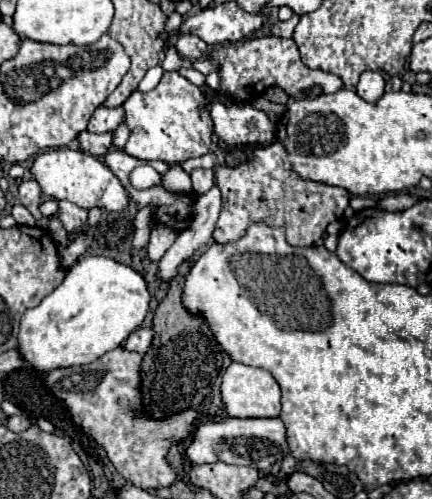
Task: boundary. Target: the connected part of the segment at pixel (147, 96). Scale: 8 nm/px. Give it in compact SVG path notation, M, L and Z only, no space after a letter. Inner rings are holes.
M164 72L158 86L150 92L132 92L124 102L130 138L124 152L140 160L162 160L166 164L204 156L210 150L212 122L204 110L204 94L178 72Z

